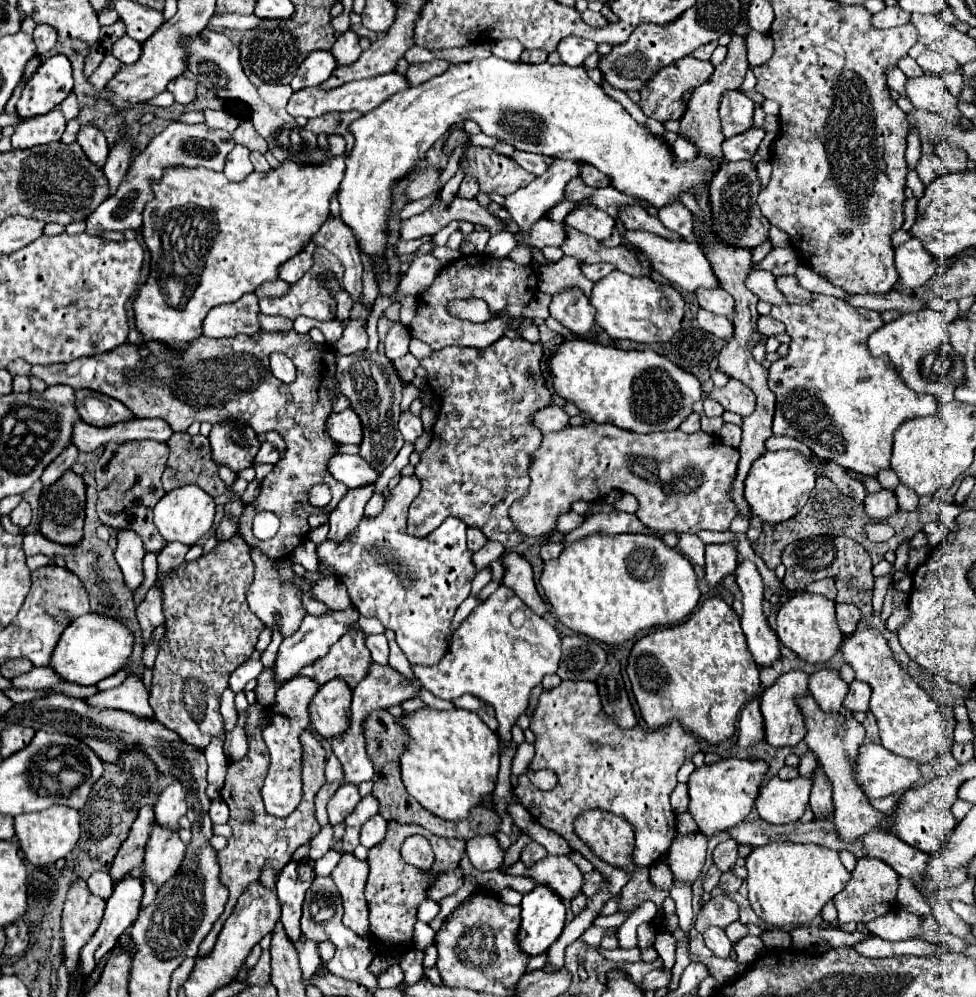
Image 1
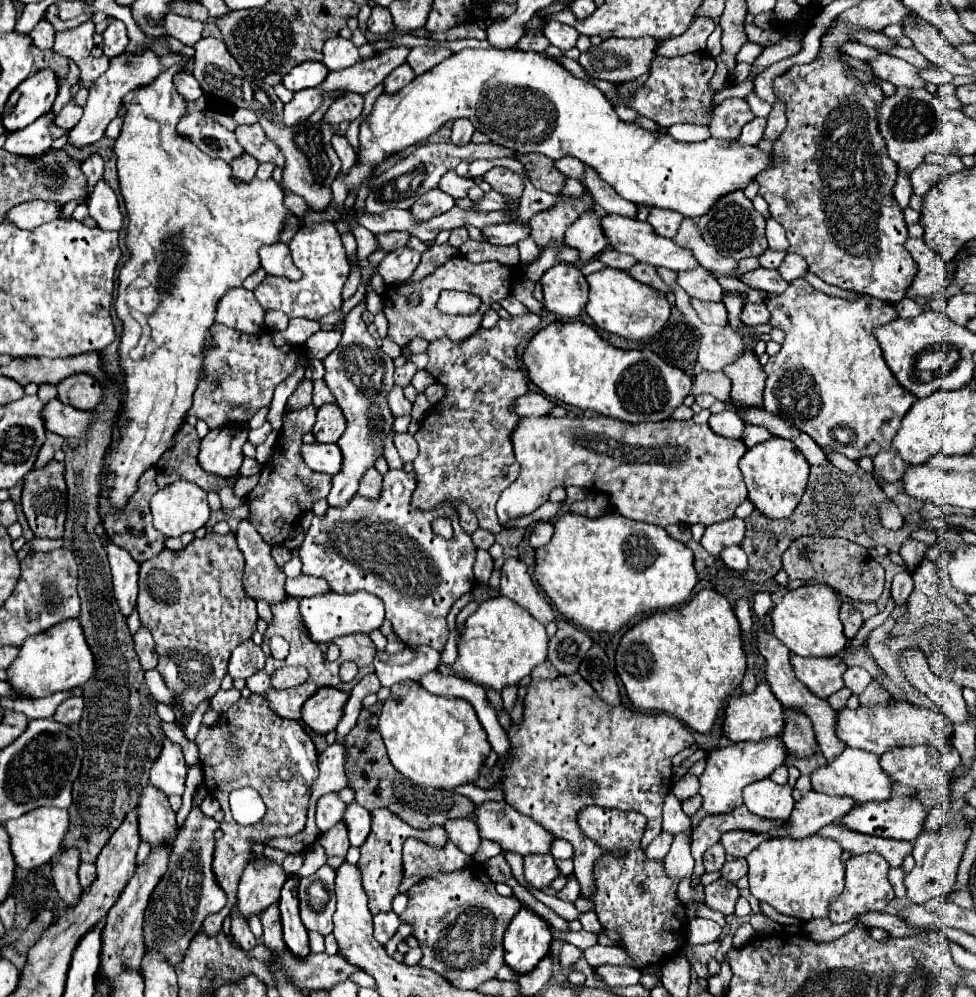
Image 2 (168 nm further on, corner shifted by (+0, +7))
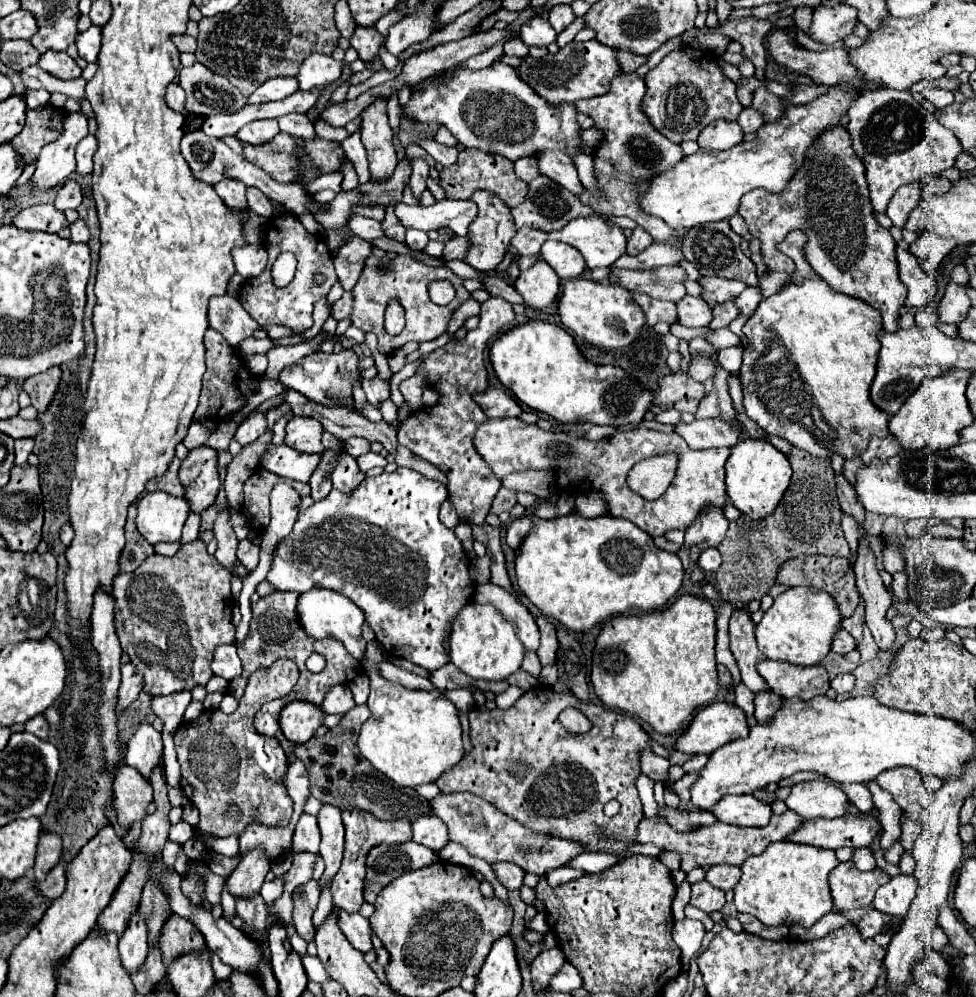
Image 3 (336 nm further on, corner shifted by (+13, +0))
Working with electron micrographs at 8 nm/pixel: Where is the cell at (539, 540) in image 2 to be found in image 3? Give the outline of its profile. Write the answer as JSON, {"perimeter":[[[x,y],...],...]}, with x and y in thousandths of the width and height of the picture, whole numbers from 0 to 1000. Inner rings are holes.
{"perimeter":[[[535,518],[535,520],[527,522],[518,532],[518,546],[525,552],[529,552],[535,546],[535,542],[539,540],[539,536],[543,534],[543,530],[545,530],[545,520],[543,518]]]}

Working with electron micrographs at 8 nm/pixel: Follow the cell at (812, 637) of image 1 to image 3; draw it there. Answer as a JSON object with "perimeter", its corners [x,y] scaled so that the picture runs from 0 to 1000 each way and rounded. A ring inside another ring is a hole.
{"perimeter":[[[807,590],[801,594],[789,612],[783,614],[781,624],[775,628],[777,650],[789,662],[803,662],[818,668],[836,668],[852,648],[855,636],[861,632],[863,616],[857,602],[842,592],[834,590]]]}

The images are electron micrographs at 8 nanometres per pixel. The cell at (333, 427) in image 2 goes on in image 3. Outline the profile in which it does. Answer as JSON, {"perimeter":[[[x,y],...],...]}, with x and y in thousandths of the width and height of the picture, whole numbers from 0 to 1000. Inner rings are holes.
{"perimeter":[[[299,419],[293,425],[293,437],[291,443],[297,449],[303,449],[305,453],[314,455],[330,455],[332,447],[328,443],[330,439],[330,425],[322,419]]]}

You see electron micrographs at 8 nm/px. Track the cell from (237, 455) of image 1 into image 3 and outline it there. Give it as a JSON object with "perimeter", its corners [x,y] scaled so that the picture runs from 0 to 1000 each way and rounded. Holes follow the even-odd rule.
{"perimeter":[[[199,449],[182,471],[184,485],[191,489],[189,499],[195,506],[195,512],[207,516],[213,508],[219,506],[225,479],[221,471],[221,451],[217,449]]]}

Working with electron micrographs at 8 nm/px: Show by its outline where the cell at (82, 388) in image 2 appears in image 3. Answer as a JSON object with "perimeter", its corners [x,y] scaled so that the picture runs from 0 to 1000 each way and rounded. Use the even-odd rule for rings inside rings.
{"perimeter":[[[59,367],[55,369],[49,369],[47,373],[39,375],[39,377],[33,377],[33,379],[27,379],[23,383],[23,391],[29,393],[31,401],[33,401],[33,407],[39,411],[39,413],[45,413],[47,411],[47,405],[51,405],[51,401],[55,399],[55,393],[59,389],[59,381],[61,381],[64,373]]]}

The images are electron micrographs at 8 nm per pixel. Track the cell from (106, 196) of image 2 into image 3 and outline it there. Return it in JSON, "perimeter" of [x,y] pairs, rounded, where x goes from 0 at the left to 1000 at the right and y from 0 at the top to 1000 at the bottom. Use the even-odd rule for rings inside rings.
{"perimeter":[[[78,221],[72,227],[72,241],[76,241],[76,243],[88,243],[90,241],[90,227],[84,221]]]}

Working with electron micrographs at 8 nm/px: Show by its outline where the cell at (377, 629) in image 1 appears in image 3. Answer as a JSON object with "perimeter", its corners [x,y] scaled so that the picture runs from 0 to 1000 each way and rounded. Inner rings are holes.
{"perimeter":[[[385,642],[377,644],[373,666],[377,668],[379,678],[377,710],[381,718],[371,726],[367,738],[369,756],[387,774],[410,788],[424,790],[428,786],[447,784],[453,774],[467,768],[475,758],[473,728],[467,716],[469,712],[449,692],[420,692],[389,680],[385,672],[391,660],[389,646]]]}

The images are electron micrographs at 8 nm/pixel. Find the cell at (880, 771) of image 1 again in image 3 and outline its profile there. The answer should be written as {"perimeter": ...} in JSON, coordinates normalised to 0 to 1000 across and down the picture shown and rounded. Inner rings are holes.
{"perimeter":[[[832,782],[832,784],[822,784],[822,786],[814,786],[809,798],[803,802],[807,812],[816,814],[822,820],[857,820],[857,818],[865,818],[867,810],[865,806],[869,806],[867,796],[857,788],[857,784],[852,782]]]}

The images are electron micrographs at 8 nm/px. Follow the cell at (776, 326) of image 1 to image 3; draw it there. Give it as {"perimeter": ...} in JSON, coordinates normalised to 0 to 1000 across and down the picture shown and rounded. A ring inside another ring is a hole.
{"perimeter":[[[744,301],[744,303],[740,303],[740,305],[734,305],[734,307],[730,309],[730,315],[732,315],[732,319],[730,319],[730,323],[725,325],[725,329],[734,331],[734,329],[746,327],[752,319],[756,319],[758,311],[756,311],[756,307],[754,307],[750,301]]]}

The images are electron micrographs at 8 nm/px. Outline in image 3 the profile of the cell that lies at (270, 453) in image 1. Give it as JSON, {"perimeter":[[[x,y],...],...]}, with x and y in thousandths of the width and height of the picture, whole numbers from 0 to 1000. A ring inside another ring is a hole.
{"perimeter":[[[260,413],[256,415],[248,425],[246,429],[242,431],[242,437],[240,441],[244,441],[248,447],[254,447],[256,443],[260,443],[262,439],[266,439],[270,433],[273,433],[275,425],[273,425],[273,415],[270,413]]]}

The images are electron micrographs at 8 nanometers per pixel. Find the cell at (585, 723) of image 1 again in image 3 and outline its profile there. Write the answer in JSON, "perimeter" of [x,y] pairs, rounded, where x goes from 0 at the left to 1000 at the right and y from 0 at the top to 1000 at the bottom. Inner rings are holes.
{"perimeter":[[[551,688],[537,694],[520,712],[500,712],[496,708],[486,708],[480,716],[480,722],[484,752],[475,756],[471,766],[457,772],[447,782],[447,788],[455,796],[486,794],[547,835],[596,843],[602,855],[635,855],[641,847],[650,845],[650,830],[660,818],[654,792],[650,790],[650,778],[656,776],[656,754],[666,750],[666,738],[645,718],[621,712],[619,708],[598,706],[586,696],[570,696],[559,688]],[[578,710],[592,710],[607,724],[605,734],[584,736],[572,722],[572,716]],[[623,802],[635,804],[635,814],[629,820],[619,816],[619,806]]]}

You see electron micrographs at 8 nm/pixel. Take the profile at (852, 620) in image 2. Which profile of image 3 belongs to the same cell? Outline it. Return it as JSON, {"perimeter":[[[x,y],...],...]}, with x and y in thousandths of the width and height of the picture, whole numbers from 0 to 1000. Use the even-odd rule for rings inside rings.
{"perimeter":[[[863,630],[857,638],[855,638],[855,644],[852,644],[852,654],[857,654],[857,656],[869,656],[871,652],[875,652],[877,650],[877,642]]]}

